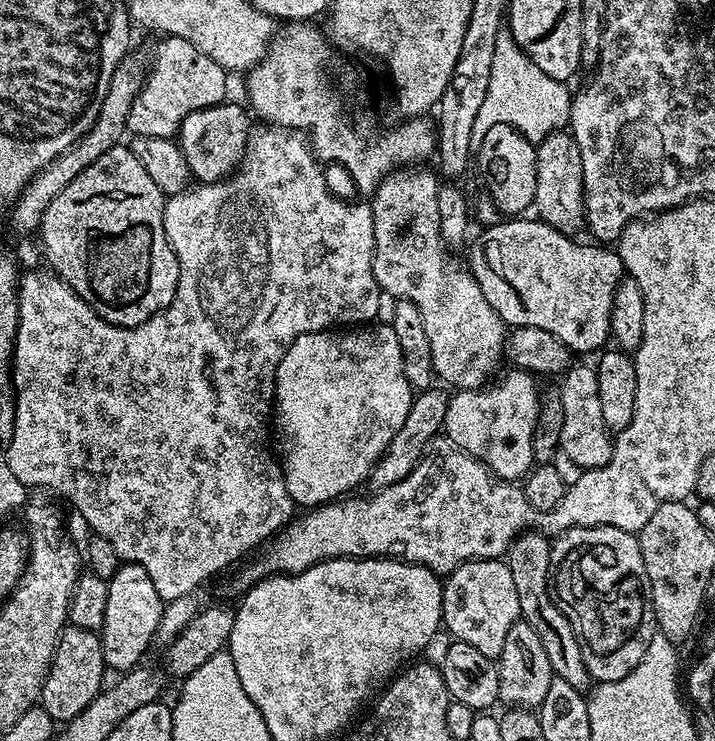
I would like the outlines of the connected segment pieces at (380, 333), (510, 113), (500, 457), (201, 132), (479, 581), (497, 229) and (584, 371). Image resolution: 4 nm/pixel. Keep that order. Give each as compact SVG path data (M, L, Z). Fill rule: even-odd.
M373 323L371 326L356 326L351 330L325 330L323 332L303 332L286 350L282 362L276 371L276 395L274 397L274 428L280 431L280 452L282 467L286 478L286 490L290 494L293 505L305 504L305 509L311 510L319 505L335 501L343 497L351 488L363 485L372 474L372 467L377 460L388 451L394 434L406 422L406 414L410 414L410 406L414 399L414 389L406 382L406 374L402 366L401 350L398 346L398 334L394 334L391 323Z
M502 30L494 42L490 86L486 86L486 98L474 120L474 137L484 136L490 126L505 124L518 129L531 144L540 144L551 132L561 131L568 124L573 97L568 87L565 81L550 78L550 74L542 74L542 70L538 70L538 66L534 66L534 62L530 62L530 58L516 45L511 32Z
M523 370L506 372L482 388L457 391L448 401L442 432L455 447L482 461L497 480L520 482L534 467L531 442L542 402L540 388L536 385L538 380L533 373Z
M225 102L186 114L178 133L178 145L186 160L189 173L197 181L213 184L216 180L231 176L239 169L250 135L249 113L245 105L241 104Z
M503 559L495 560L468 560L448 573L443 581L444 593L442 594L442 624L449 636L456 640L475 646L481 654L499 658L502 646L506 642L506 634L510 634L510 626L521 619L518 590L514 590L514 578L510 575L507 563Z
M504 218L501 224L492 224L476 241L472 244L472 249L468 252L468 260L466 259L466 267L472 273L474 282L478 282L478 286L482 290L482 294L486 298L486 302L490 302L490 306L494 306L494 310L504 321L505 325L521 328L522 326L538 326L538 330L546 330L546 334L554 334L554 338L558 338L558 342L562 342L570 349L573 354L580 352L599 353L605 347L604 343L609 343L612 334L612 307L614 306L614 294L616 287L620 285L620 281L625 279L624 263L620 261L619 251L610 249L608 246L597 246L595 243L579 244L576 238L569 233L560 232L554 226L544 223L539 218L531 218L532 220L524 220L528 218Z
M573 363L563 373L560 384L560 404L562 428L559 451L565 452L570 459L578 462L582 470L601 468L612 460L614 436L602 419L602 402L598 399L598 374L591 363Z

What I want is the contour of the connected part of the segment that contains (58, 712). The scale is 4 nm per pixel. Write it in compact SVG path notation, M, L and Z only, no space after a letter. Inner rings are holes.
M65 627L40 695L40 704L46 714L50 714L54 722L67 722L82 714L82 710L86 710L86 706L90 706L90 702L94 702L96 695L101 692L105 683L104 672L106 665L99 635L90 630Z

